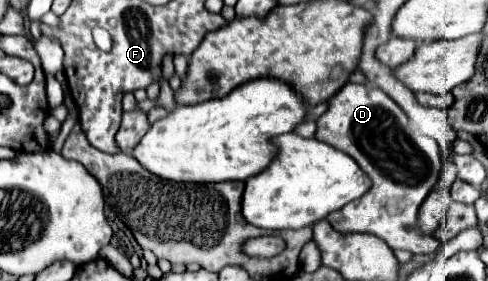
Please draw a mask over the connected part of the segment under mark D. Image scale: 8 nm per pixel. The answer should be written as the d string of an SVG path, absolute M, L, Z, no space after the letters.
M347 83L337 95L329 99L329 109L317 117L317 135L315 139L321 139L347 155L351 155L359 167L371 177L373 187L369 193L365 193L361 199L351 201L337 213L329 213L329 223L341 231L341 233L371 233L383 239L391 249L407 249L413 255L415 253L437 253L437 249L443 245L443 241L437 241L437 237L423 237L417 231L417 211L423 203L423 199L429 195L429 191L435 187L435 183L441 177L443 169L443 155L441 147L437 145L435 139L417 133L405 111L391 99L387 97L379 87L371 89L371 85L357 85L357 83Z

